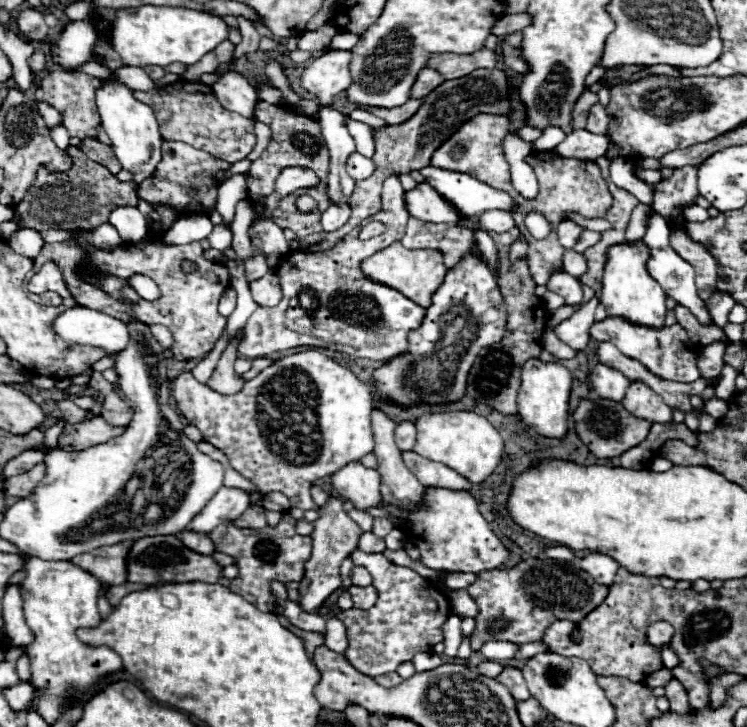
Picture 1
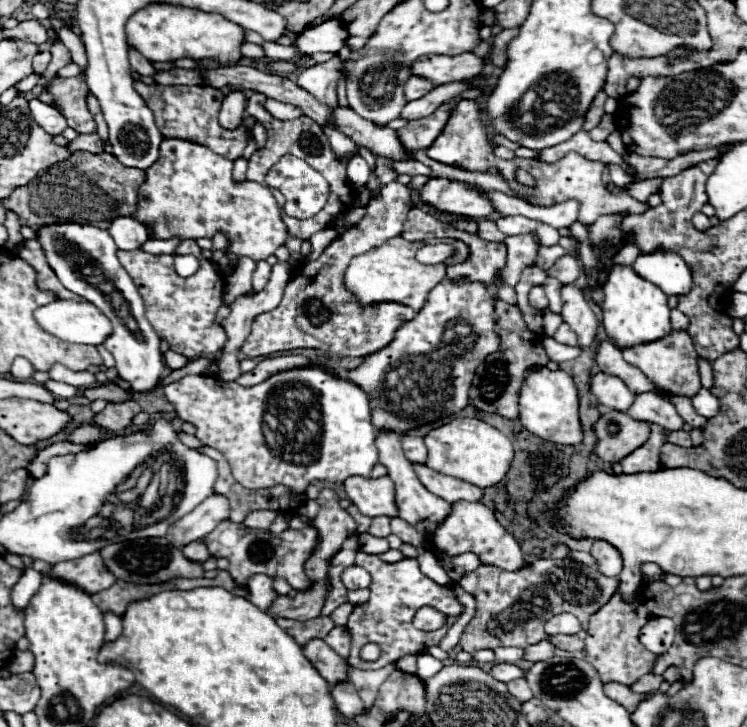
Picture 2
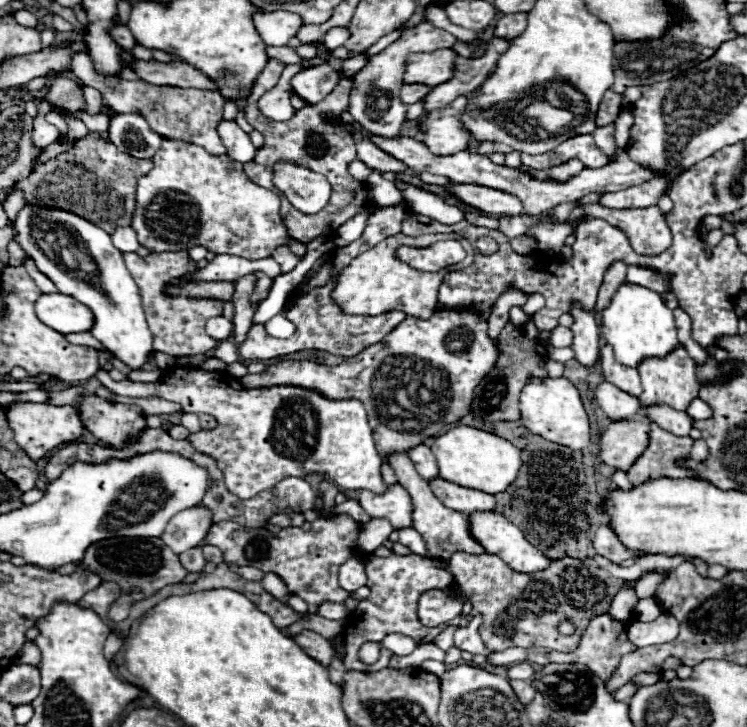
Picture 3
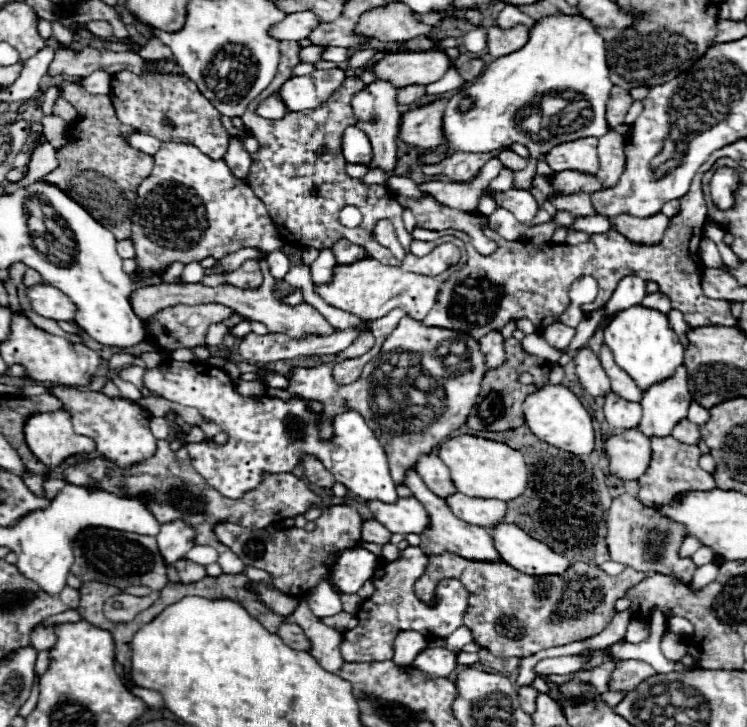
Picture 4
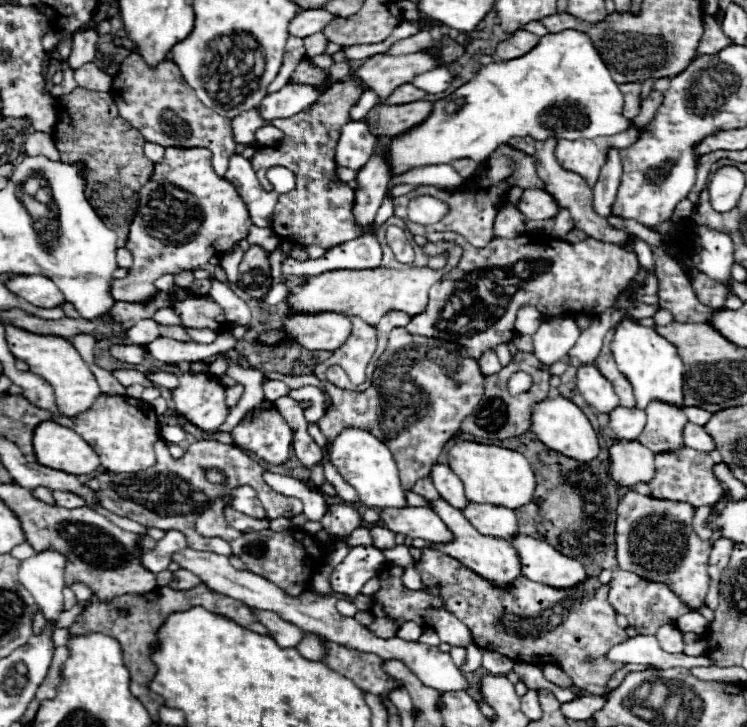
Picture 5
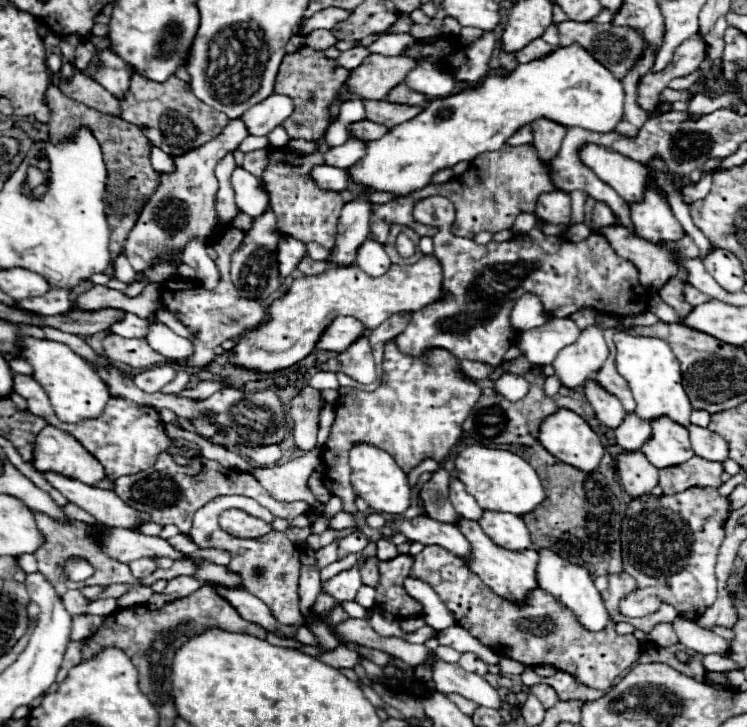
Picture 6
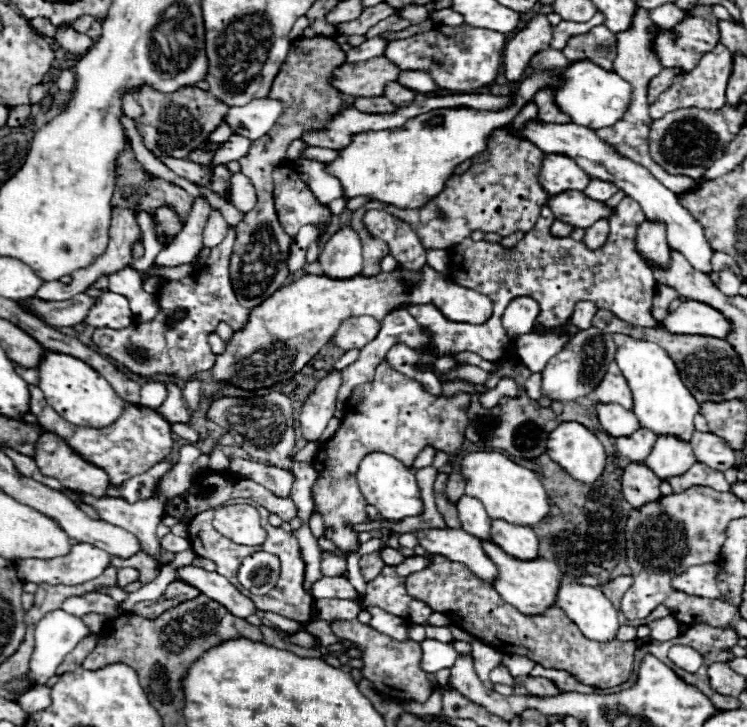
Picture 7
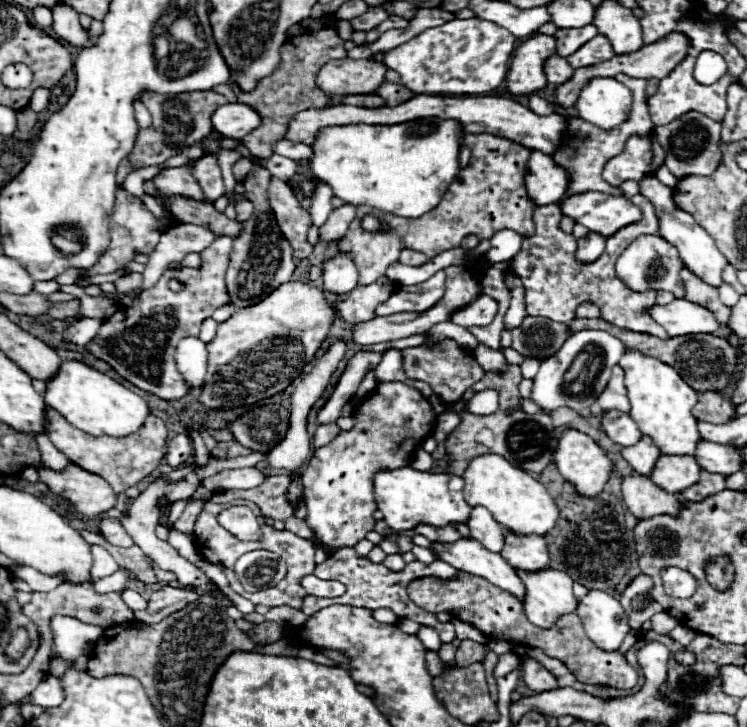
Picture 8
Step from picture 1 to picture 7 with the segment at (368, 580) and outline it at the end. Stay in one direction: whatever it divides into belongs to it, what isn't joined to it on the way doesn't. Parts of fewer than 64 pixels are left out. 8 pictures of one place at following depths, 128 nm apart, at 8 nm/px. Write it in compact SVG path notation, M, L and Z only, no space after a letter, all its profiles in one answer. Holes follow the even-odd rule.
M322 576L320 580L316 580L312 584L312 590L310 594L314 598L352 598L356 600L358 594L354 590L354 586L348 582L348 578L342 578L342 576ZM366 608L370 614L372 614L372 628L378 630L380 634L386 634L390 638L396 638L396 640L408 640L408 624L406 620L402 618L396 618L394 614L388 614L380 608Z

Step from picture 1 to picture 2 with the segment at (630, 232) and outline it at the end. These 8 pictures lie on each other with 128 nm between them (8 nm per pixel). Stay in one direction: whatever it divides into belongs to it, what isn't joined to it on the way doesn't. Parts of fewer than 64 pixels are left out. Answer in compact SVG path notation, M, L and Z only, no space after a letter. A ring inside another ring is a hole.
M654 178L654 180L644 180L644 182L638 182L638 184L630 184L626 190L628 190L628 194L630 194L632 198L636 198L636 200L640 200L640 202L646 202L650 194L658 192L660 184L662 184L662 180ZM628 244L624 250L620 250L620 252L612 258L612 266L628 266L628 264L634 262L634 258L638 258L636 246L634 246L634 244Z

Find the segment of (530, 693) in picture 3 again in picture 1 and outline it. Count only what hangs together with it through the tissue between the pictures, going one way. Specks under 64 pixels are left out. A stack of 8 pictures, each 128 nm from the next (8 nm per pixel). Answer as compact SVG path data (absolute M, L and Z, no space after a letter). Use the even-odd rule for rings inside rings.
M506 666L504 672L496 678L500 684L508 686L510 694L516 698L516 702L524 702L530 698L530 692L528 692L528 686L526 686L526 680L522 676L522 672L518 668L510 668Z

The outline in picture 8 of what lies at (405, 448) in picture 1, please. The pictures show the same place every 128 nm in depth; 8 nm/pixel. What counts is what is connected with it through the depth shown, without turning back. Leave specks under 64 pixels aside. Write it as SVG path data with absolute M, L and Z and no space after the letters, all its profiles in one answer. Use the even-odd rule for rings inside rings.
M482 506L472 508L472 516L466 526L470 528L470 534L474 540L482 542L492 552L498 552L498 554L502 552L504 528L492 518L492 514L486 508Z

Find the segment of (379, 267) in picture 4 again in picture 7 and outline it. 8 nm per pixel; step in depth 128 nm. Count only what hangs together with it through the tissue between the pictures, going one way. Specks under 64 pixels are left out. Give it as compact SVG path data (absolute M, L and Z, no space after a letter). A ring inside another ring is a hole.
M424 266L418 272L398 268L374 278L360 274L350 280L332 280L326 276L306 274L300 280L282 286L260 306L252 308L248 324L232 334L232 340L226 342L222 354L216 354L212 378L224 380L240 390L270 388L300 372L336 334L344 320L352 316L372 316L382 320L386 314L406 304L428 302L434 302L450 322L482 324L492 316L492 300L488 296L452 284L446 280L446 276L438 274L430 266Z

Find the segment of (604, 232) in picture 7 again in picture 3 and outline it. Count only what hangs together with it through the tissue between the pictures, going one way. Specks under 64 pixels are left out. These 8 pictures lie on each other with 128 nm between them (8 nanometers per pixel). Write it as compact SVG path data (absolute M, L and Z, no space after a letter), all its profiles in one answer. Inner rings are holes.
M608 124L608 126L600 126L594 134L594 142L596 142L596 146L612 160L614 158L614 154L616 154L616 150L618 150L618 146L616 146L616 140L614 140L614 124Z

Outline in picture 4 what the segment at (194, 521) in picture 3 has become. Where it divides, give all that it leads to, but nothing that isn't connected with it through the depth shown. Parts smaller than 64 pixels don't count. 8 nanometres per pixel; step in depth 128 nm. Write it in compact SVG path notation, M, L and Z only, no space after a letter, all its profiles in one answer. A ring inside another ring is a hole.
M168 522L162 526L160 534L156 536L158 550L168 566L180 560L190 548L194 548L194 530L184 522Z

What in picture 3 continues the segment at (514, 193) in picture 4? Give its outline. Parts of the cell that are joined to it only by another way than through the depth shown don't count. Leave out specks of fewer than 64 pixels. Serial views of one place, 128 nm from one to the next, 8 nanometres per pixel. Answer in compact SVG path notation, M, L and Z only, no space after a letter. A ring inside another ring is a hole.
M450 184L450 190L454 196L458 196L462 202L488 212L488 214L510 214L510 216L522 216L524 206L522 200L516 198L510 192L486 188L486 186L476 186L476 184Z

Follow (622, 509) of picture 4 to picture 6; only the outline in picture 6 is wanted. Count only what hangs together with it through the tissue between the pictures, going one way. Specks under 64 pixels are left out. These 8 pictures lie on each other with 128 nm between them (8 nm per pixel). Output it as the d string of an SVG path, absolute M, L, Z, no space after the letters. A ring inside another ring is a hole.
M684 490L674 496L642 496L628 504L622 522L622 558L624 570L636 578L638 590L630 592L620 602L620 612L628 618L642 618L658 610L660 604L672 604L686 620L700 618L716 598L714 560L724 540L724 520L730 514L730 498L718 490Z

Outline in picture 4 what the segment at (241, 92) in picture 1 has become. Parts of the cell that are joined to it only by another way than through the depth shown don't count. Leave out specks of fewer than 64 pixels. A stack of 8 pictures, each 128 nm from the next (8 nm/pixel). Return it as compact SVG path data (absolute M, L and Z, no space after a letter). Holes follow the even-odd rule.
M230 136L230 146L228 146L228 152L226 152L226 158L224 162L230 166L232 174L236 178L240 178L242 182L248 180L248 172L250 172L250 154L244 150L242 142L238 142L234 136Z

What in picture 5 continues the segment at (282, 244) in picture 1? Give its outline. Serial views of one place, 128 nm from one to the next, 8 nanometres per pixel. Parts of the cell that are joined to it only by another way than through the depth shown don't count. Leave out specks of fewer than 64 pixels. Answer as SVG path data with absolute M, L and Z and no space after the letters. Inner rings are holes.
M166 148L164 160L154 164L154 174L140 190L140 206L130 224L130 234L126 240L128 252L134 256L134 266L126 278L112 282L112 298L116 302L148 302L158 290L154 280L162 274L178 274L182 270L194 270L208 264L210 256L220 254L242 238L248 236L252 220L244 202L240 200L236 188L220 178L212 168L212 152L208 148Z

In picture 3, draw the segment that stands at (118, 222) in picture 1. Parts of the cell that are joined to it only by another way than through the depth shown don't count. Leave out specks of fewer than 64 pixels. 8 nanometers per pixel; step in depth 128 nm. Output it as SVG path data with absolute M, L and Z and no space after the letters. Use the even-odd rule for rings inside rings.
M128 226L128 228L118 228L112 234L112 242L120 252L136 252L140 248L140 242L136 238L136 232Z

